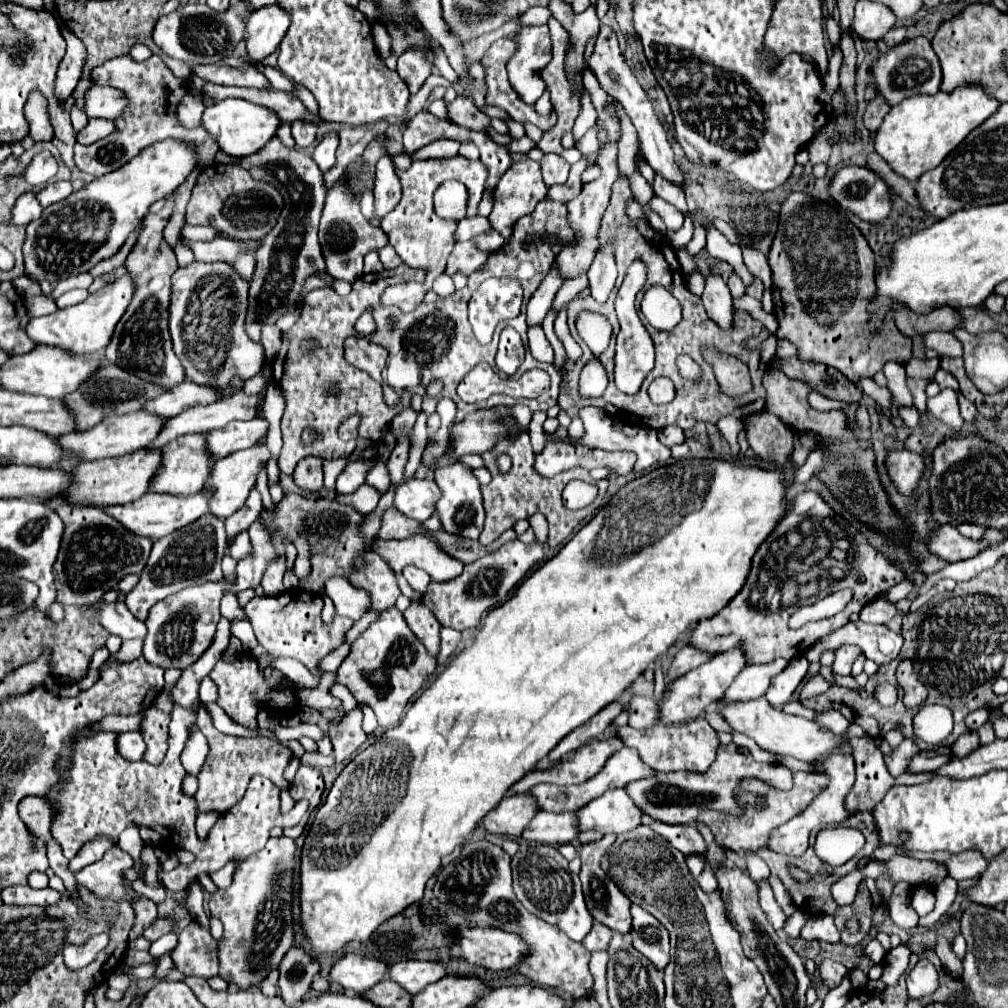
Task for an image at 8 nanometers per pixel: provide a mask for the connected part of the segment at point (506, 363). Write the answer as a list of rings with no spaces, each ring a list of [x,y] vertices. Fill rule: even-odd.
[[[510,326],[505,327],[500,334],[500,348],[496,354],[496,364],[502,372],[514,374],[516,368],[524,360],[524,348],[522,340],[515,329]]]

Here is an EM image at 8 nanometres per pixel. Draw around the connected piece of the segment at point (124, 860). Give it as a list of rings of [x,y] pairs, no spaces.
[[[114,846],[102,856],[102,860],[82,868],[76,874],[76,880],[78,880],[78,884],[88,886],[100,898],[124,896],[124,888],[130,886],[130,882],[126,882],[122,878],[120,870],[130,868],[130,866],[132,866],[132,858],[124,850]]]

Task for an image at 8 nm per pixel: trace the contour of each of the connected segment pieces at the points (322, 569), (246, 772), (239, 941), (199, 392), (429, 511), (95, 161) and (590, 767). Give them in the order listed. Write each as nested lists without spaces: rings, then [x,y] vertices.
[[[286,494],[278,504],[274,504],[272,512],[264,510],[260,514],[260,520],[266,526],[266,530],[270,532],[270,538],[274,542],[272,546],[280,554],[280,558],[274,560],[262,576],[262,588],[264,588],[264,594],[268,594],[268,596],[274,596],[276,586],[282,586],[282,574],[286,570],[284,546],[286,546],[286,542],[294,542],[298,536],[306,536],[306,540],[310,544],[312,570],[302,580],[302,588],[308,592],[320,594],[324,590],[326,580],[332,576],[340,576],[340,578],[348,580],[350,572],[352,572],[352,568],[348,568],[348,566],[356,566],[356,560],[360,560],[360,556],[366,554],[366,536],[362,530],[366,516],[360,514],[358,510],[354,510],[354,506],[340,504],[336,498],[306,498],[300,494]]]
[[[200,706],[200,710],[198,710],[198,728],[208,738],[208,746],[210,746],[208,758],[206,758],[200,774],[198,774],[200,788],[194,794],[194,798],[198,800],[198,810],[224,812],[224,810],[232,808],[234,804],[238,804],[242,800],[242,796],[248,788],[250,776],[256,776],[256,774],[266,776],[280,790],[288,788],[288,782],[284,780],[284,768],[288,766],[288,762],[292,758],[292,750],[288,746],[284,746],[272,738],[226,736],[214,728],[212,718],[204,706]]]
[[[280,836],[280,838],[270,838],[268,844],[258,852],[246,858],[234,872],[232,884],[224,890],[216,890],[210,896],[210,916],[218,918],[224,926],[224,936],[218,946],[220,954],[220,976],[226,982],[236,982],[238,986],[246,988],[252,984],[260,984],[260,980],[274,970],[284,954],[292,946],[292,936],[296,922],[292,920],[292,910],[290,910],[290,900],[292,900],[292,874],[294,874],[294,856],[296,856],[296,844],[292,838]]]
[[[182,382],[182,384],[174,386],[172,390],[164,392],[160,398],[154,398],[154,402],[148,402],[144,406],[144,410],[154,412],[154,414],[164,416],[164,418],[172,418],[190,406],[216,402],[220,394],[222,394],[220,388],[198,386],[194,382]]]
[[[410,478],[396,488],[394,506],[398,506],[404,516],[424,522],[434,514],[440,496],[442,490],[432,478]]]
[[[152,54],[146,62],[140,62],[140,64],[132,62],[130,56],[114,58],[112,62],[106,62],[106,64],[92,70],[92,82],[102,84],[102,86],[114,86],[114,88],[126,92],[126,96],[130,98],[130,106],[116,120],[114,134],[98,140],[90,146],[76,144],[74,160],[82,172],[92,174],[94,178],[110,174],[110,172],[122,168],[134,156],[138,156],[142,152],[142,148],[146,148],[148,144],[160,142],[164,138],[188,140],[190,144],[194,144],[198,150],[198,156],[200,156],[198,164],[214,160],[214,154],[218,152],[218,142],[202,126],[196,126],[190,130],[178,122],[178,104],[180,104],[178,96],[180,94],[184,96],[188,92],[188,84],[178,80],[178,88],[176,88],[174,74],[168,70],[168,66],[158,56]]]
[[[612,736],[608,740],[592,740],[586,746],[580,746],[568,760],[560,762],[552,770],[530,772],[524,776],[518,784],[514,784],[516,792],[528,792],[532,786],[540,782],[550,782],[550,784],[584,784],[586,780],[594,778],[606,764],[606,760],[622,748],[622,740],[618,736]]]

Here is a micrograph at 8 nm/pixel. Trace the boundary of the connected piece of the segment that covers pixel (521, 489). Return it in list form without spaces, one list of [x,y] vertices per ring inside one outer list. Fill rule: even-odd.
[[[522,434],[522,438],[518,438],[518,442],[510,442],[502,448],[494,448],[490,450],[490,454],[482,454],[484,462],[486,462],[486,468],[490,470],[492,474],[492,482],[488,486],[482,486],[482,496],[484,496],[484,510],[486,510],[486,524],[484,524],[484,530],[480,534],[480,542],[484,546],[488,546],[490,542],[494,542],[504,530],[512,528],[516,520],[520,518],[528,518],[532,516],[534,512],[542,512],[550,524],[550,536],[548,536],[548,544],[550,548],[556,548],[562,540],[566,540],[572,530],[590,514],[594,514],[600,506],[602,506],[602,500],[604,500],[604,494],[606,494],[606,488],[608,488],[608,480],[592,480],[588,470],[584,468],[572,468],[568,472],[562,472],[558,474],[556,478],[542,478],[538,476],[534,470],[532,470],[532,464],[534,464],[534,454],[532,454],[532,446],[530,446],[530,438],[528,434]],[[500,454],[508,454],[512,458],[512,470],[502,474],[496,466],[496,458]],[[574,478],[580,478],[580,480],[586,480],[586,482],[592,482],[600,488],[600,496],[594,504],[586,506],[584,510],[568,510],[568,518],[566,518],[566,508],[564,508],[564,502],[562,502],[562,490],[564,486],[574,480]]]

